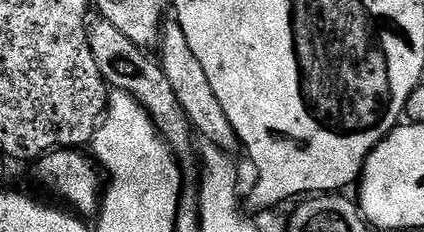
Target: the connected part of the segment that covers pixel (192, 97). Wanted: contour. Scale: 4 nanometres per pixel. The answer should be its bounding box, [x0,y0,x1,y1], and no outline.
[156,18,240,154]

